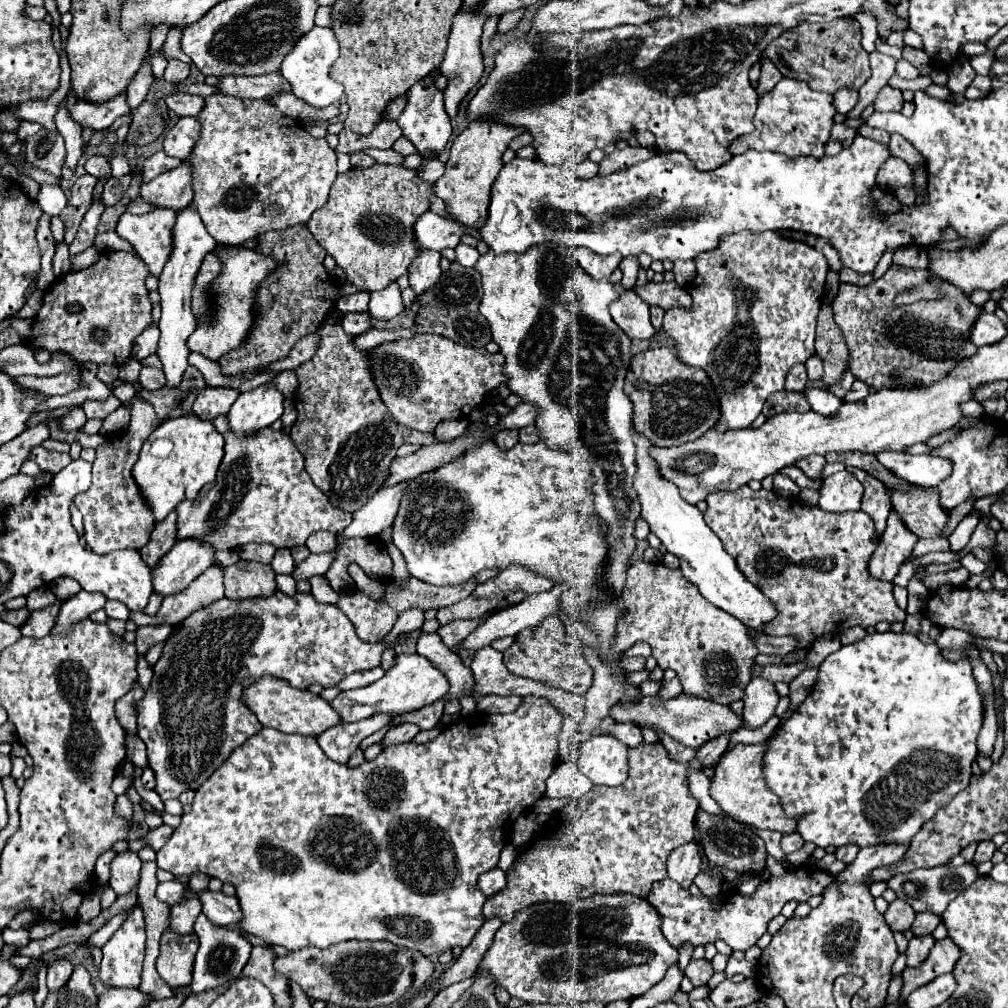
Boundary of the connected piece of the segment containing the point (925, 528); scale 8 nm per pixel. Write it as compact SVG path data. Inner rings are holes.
M917 487L909 491L891 491L893 509L901 513L901 519L905 519L905 525L917 535L917 537L929 537L939 539L945 525L949 523L949 513L941 509L937 489L935 487Z

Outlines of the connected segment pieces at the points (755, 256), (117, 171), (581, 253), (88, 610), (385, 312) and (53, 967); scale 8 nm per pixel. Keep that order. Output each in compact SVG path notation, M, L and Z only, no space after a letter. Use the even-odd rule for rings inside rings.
M741 231L727 235L715 249L699 253L693 261L673 263L675 281L685 285L693 305L689 309L669 309L663 319L663 329L675 341L679 359L685 365L703 369L715 385L715 393L721 403L721 417L713 429L717 433L749 429L761 413L765 399L771 393L783 391L789 369L797 363L805 363L815 353L815 321L823 301L829 265L823 253L815 251L807 243L785 239L777 231ZM739 313L745 317L745 325L739 325Z
M115 155L113 161L111 161L111 171L113 171L113 175L125 175L125 173L129 173L131 167L129 167L127 157L125 155Z
M577 247L575 253L577 263L581 265L581 269L585 273L589 273L591 277L609 277L621 263L621 253L611 253L611 255L597 255L585 247Z
M81 589L79 593L71 595L63 603L63 607L59 611L59 617L55 621L53 633L65 633L71 623L75 623L75 621L91 615L93 611L101 609L105 603L107 603L107 597L103 593L89 593L89 591Z
M395 281L389 283L385 289L371 293L369 313L373 317L377 317L377 319L391 319L397 313L401 313L401 309L403 309L401 289L399 289L399 285Z
M57 959L47 967L47 987L49 991L57 991L61 985L65 985L65 979L71 977L73 965L69 959Z

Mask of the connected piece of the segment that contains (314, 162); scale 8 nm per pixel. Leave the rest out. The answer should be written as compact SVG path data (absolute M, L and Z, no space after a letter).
M215 93L205 97L205 107L197 119L201 133L185 163L191 167L193 177L193 205L217 243L241 245L267 231L305 225L313 211L327 203L329 189L337 177L335 151L325 139L311 137L299 121L285 117L271 99L237 99Z

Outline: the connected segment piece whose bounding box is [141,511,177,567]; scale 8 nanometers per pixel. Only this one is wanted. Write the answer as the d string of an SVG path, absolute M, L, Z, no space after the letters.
M171 511L161 523L155 525L149 543L141 549L143 561L155 567L159 559L175 545L175 541L177 541L177 513Z

